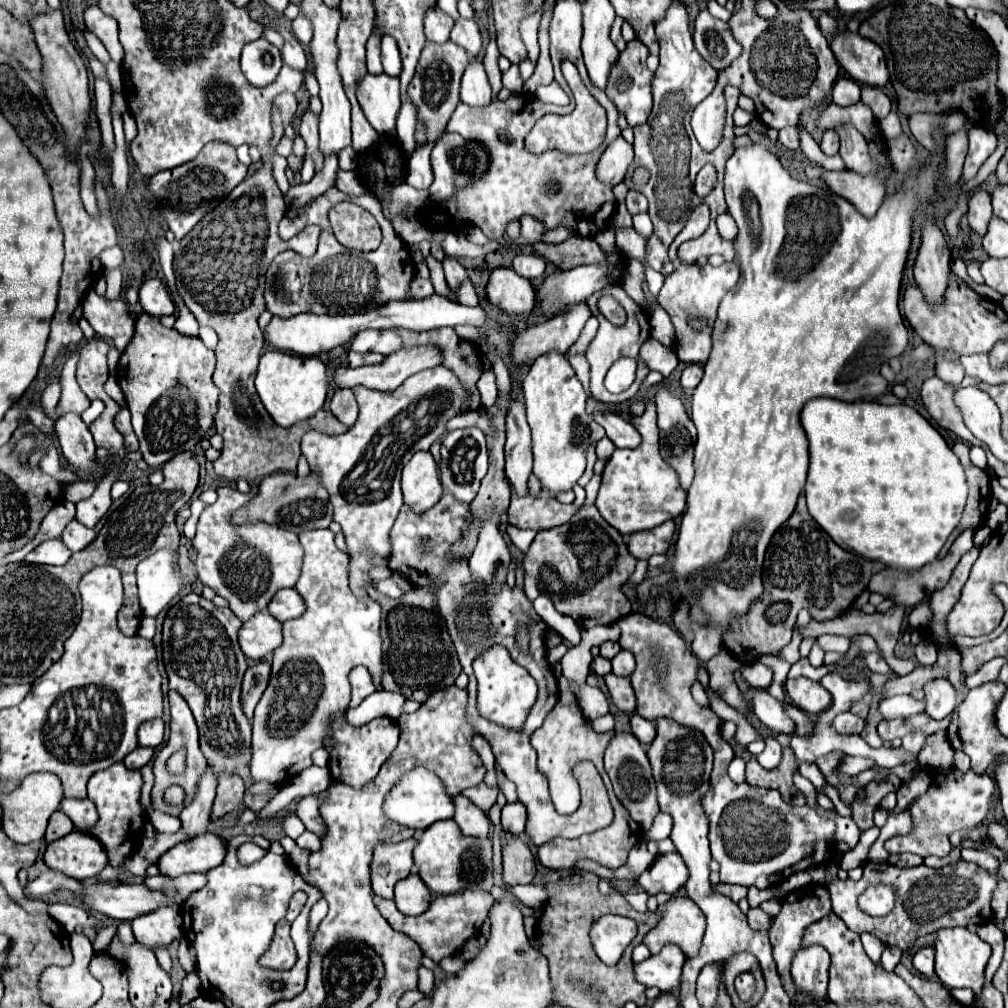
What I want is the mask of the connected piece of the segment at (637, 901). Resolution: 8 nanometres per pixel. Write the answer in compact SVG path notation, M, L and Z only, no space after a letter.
M639 891L625 895L625 899L629 901L629 905L631 905L635 911L639 911L639 913L649 913L649 909L647 909L647 897L649 897L647 893L639 893Z

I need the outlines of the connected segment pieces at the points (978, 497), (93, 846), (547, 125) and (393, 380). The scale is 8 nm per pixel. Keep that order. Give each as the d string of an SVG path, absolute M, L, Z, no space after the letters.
M959 441L953 445L953 453L959 457L961 465L965 467L967 485L969 485L967 507L965 507L963 519L955 531L955 535L959 535L967 529L977 529L985 523L987 513L989 513L989 501L991 501L991 485L989 485L991 477L987 475L985 469L979 469L969 461L969 445Z
M71 831L69 835L53 841L45 849L45 865L73 879L91 879L103 871L109 863L101 843L81 831Z
M565 60L561 64L561 71L567 81L567 85L571 87L573 95L575 95L575 111L569 115L543 115L535 127L529 131L527 139L525 139L525 149L529 153L543 153L549 149L559 149L563 153L591 153L595 151L603 139L605 139L605 129L607 129L607 119L605 119L605 109L595 101L595 97L587 91L587 87L583 85L577 67L569 60Z
M419 345L419 347L411 347L411 349L401 349L393 355L389 355L381 365L369 365L369 367L357 367L357 369L351 369L351 367L337 367L335 369L335 385L339 389L343 387L355 387L355 385L365 385L369 389L377 389L377 391L389 391L389 389L397 389L407 377L423 371L423 369L429 369L429 367L437 367L439 363L443 361L443 353L439 347L435 345Z

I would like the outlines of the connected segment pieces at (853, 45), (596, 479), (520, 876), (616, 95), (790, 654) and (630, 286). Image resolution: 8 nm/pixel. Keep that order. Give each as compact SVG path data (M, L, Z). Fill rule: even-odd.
M835 33L831 37L831 43L829 43L831 51L835 53L835 59L839 61L839 65L859 83L865 83L865 85L873 85L873 87L883 87L887 81L889 81L889 71L887 71L887 65L885 65L885 55L881 51L879 45L875 45L873 41L869 39L863 39L859 33Z
M593 475L593 478L587 483L585 491L587 491L587 499L585 499L585 505L593 505L595 497L597 497L599 488L601 485L601 475Z
M511 837L503 847L503 879L509 887L527 885L533 881L537 869L529 847L519 839Z
M639 39L627 43L625 51L619 55L619 61L611 67L611 73L609 73L609 79L607 79L607 87L605 87L607 97L613 101L617 111L621 115L625 115L625 119L627 119L627 123L631 127L645 123L649 113L651 113L651 105L653 105L653 99L651 99L653 73L645 65L647 55L649 55L649 51L647 51L647 47L643 43L639 43Z
M793 637L791 643L779 651L779 657L785 659L785 661L789 661L789 663L799 661L799 643L801 643L801 641L797 641L797 637Z
M631 259L629 261L629 267L627 267L627 273L621 281L621 287L627 291L627 295L635 301L635 303L641 303L643 309L647 309L647 301L645 301L645 293L641 289L641 283L643 283L643 265L637 261L637 259Z

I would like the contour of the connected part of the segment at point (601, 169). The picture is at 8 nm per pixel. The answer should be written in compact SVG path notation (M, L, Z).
M623 137L615 139L611 145L607 145L597 163L597 179L609 185L621 183L631 161L633 161L633 147Z

